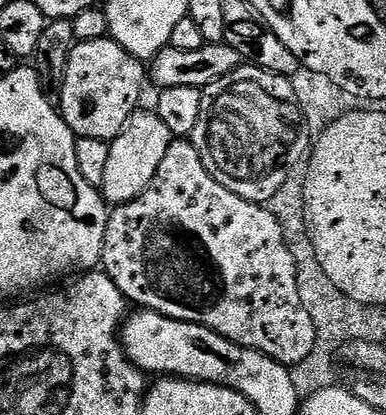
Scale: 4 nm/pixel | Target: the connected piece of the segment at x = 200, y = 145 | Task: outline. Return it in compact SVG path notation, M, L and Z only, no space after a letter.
M242 63L237 69L216 79L216 83L207 85L202 90L200 123L196 123L192 143L208 175L212 175L216 183L228 187L228 191L249 201L270 203L283 192L281 189L290 177L294 160L301 155L302 148L303 153L307 148L306 141L302 138L302 129L304 130L302 108L298 106L296 91L290 78L259 69L253 63Z

